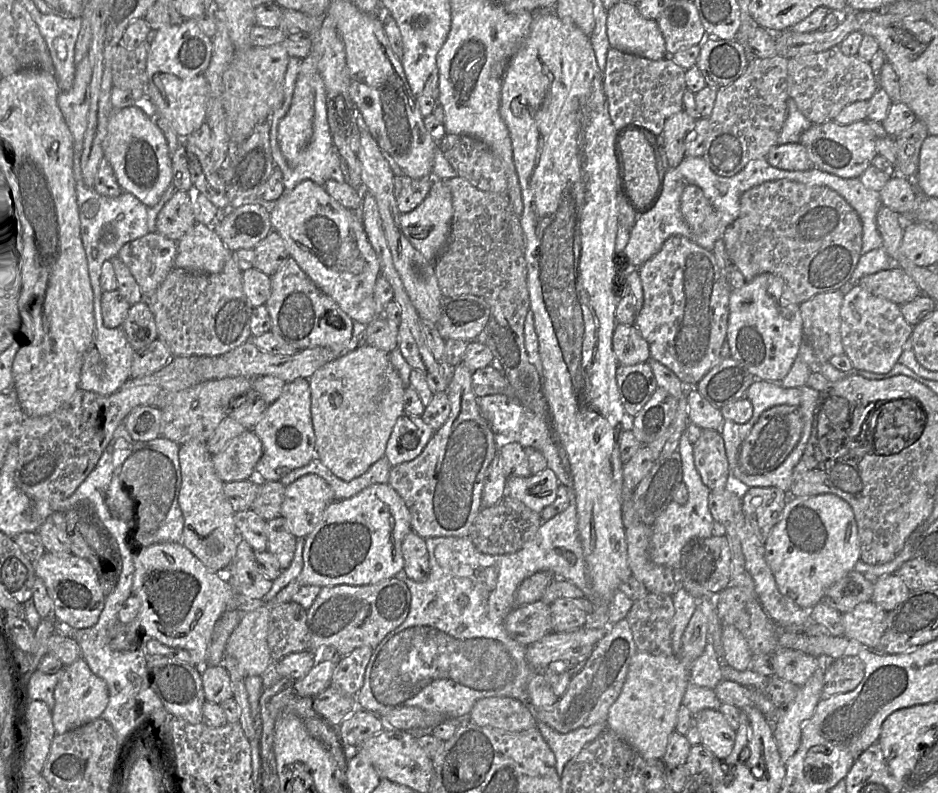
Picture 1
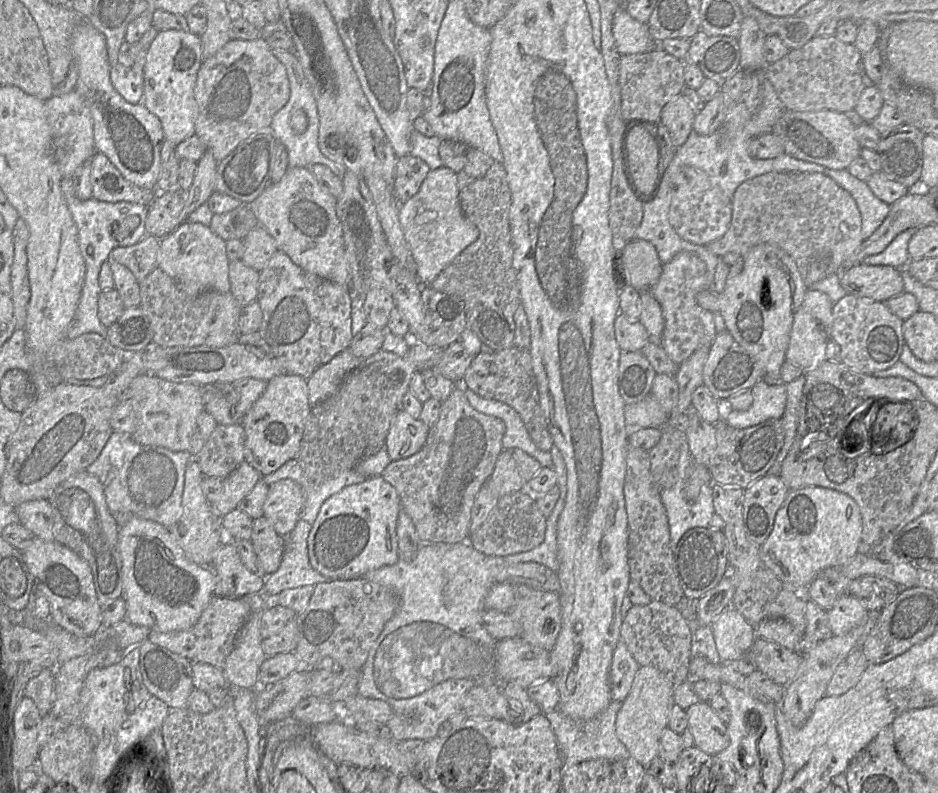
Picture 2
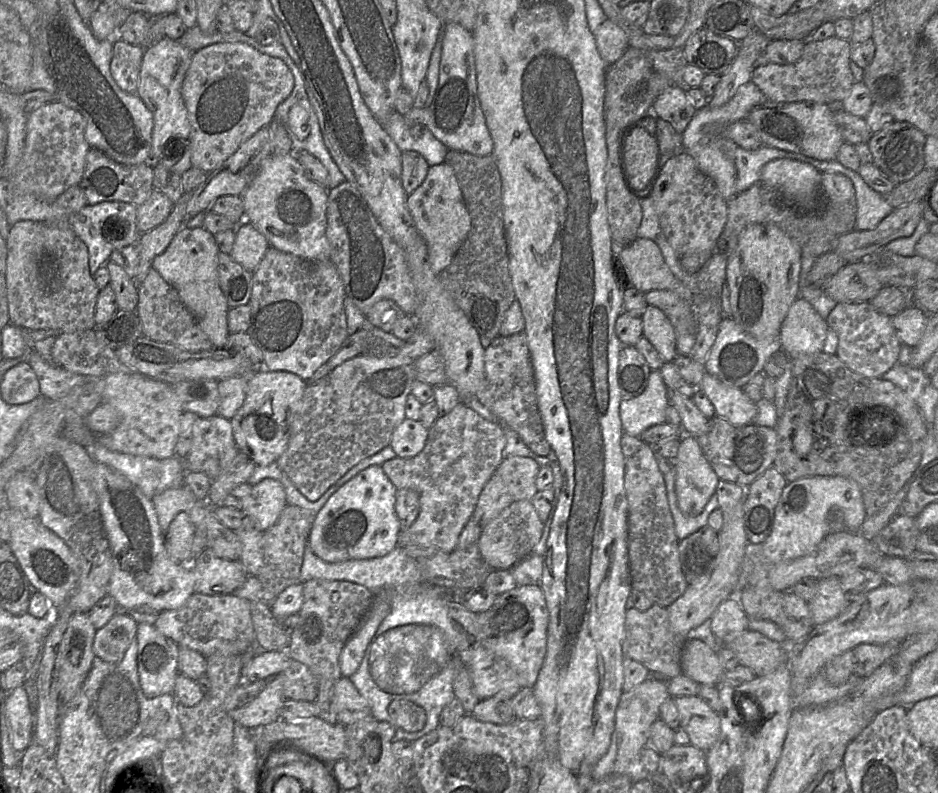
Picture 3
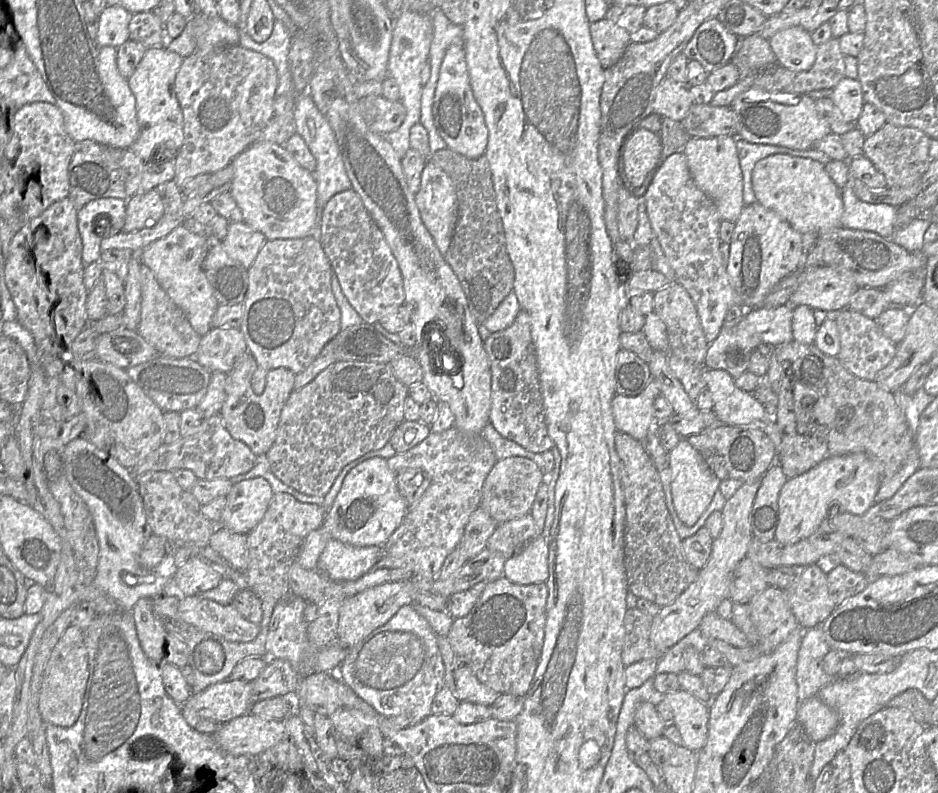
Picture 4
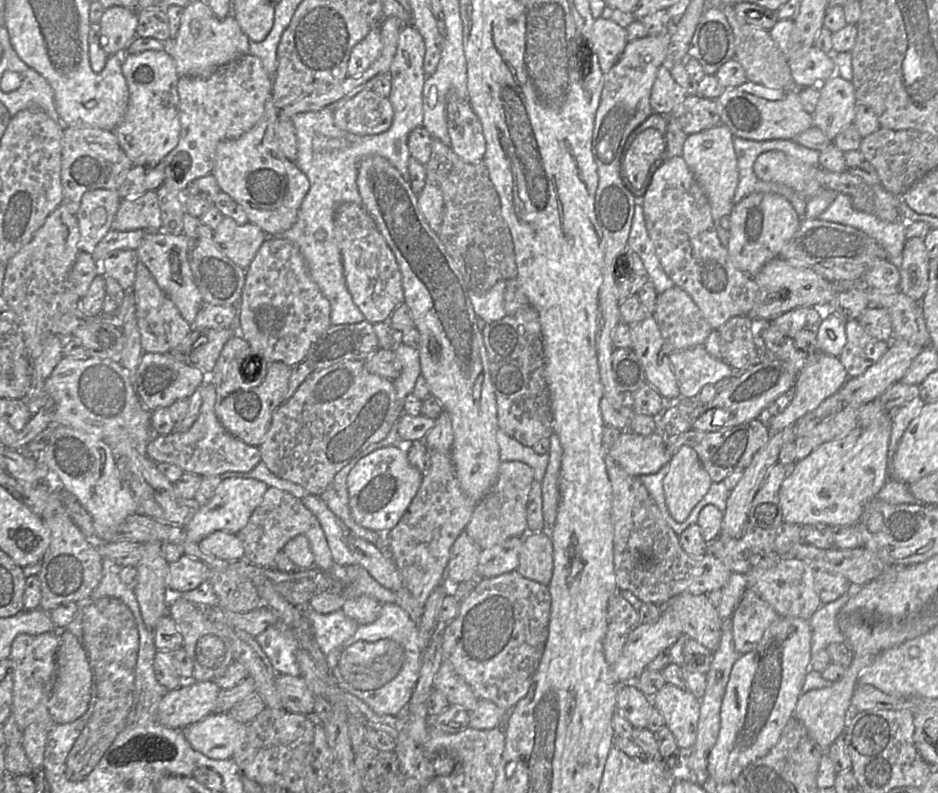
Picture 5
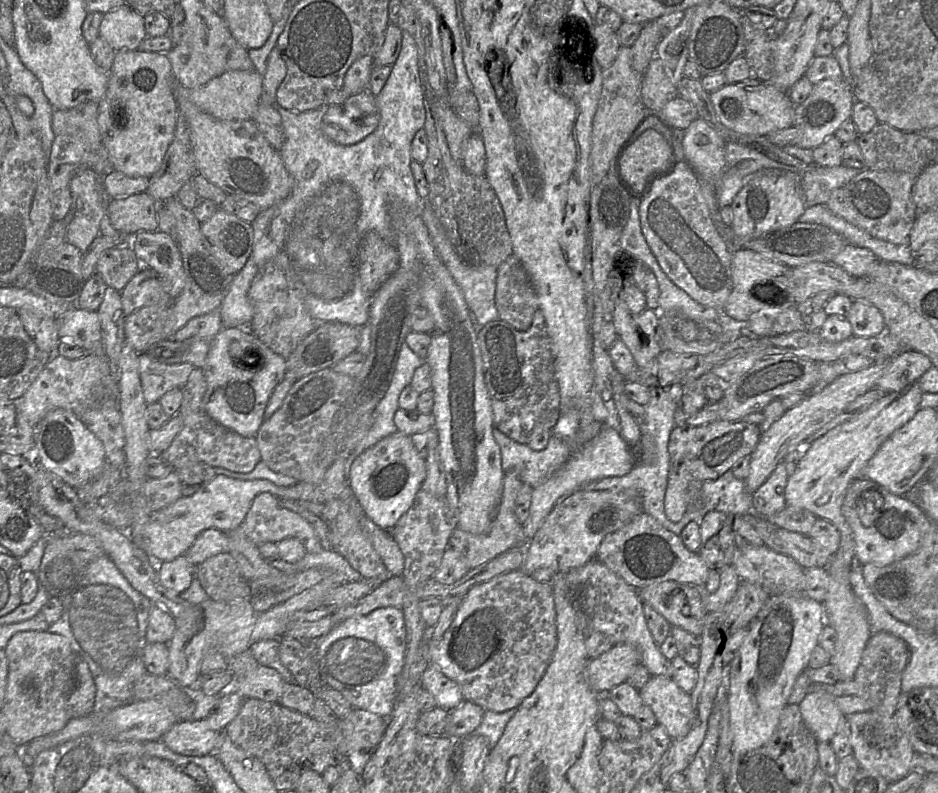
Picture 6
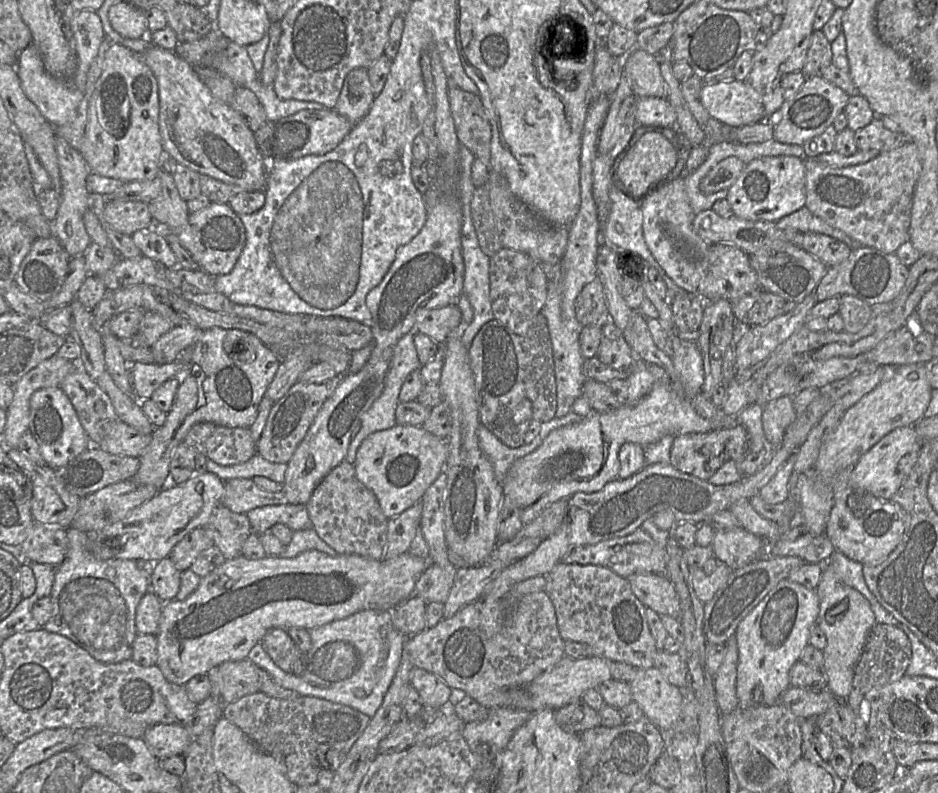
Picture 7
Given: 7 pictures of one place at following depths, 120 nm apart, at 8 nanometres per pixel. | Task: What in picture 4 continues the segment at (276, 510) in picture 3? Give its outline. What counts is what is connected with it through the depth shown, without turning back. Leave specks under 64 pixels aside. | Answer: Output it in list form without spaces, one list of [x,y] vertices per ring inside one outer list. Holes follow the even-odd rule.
[[[252,478],[233,484],[226,497],[226,506],[218,526],[247,534],[263,518],[274,492],[269,482]]]

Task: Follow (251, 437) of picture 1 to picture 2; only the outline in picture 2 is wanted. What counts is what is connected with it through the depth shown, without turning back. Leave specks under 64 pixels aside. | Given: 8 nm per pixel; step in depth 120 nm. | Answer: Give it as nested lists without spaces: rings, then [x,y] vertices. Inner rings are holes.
[[[241,423],[218,424],[199,453],[192,457],[205,476],[226,478],[245,461],[245,442]]]

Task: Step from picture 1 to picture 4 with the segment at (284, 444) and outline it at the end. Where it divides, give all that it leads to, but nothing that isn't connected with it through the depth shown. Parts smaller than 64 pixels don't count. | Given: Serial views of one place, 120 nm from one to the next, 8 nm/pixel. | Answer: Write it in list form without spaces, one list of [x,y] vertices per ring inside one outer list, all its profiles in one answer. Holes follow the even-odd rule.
[[[249,351],[236,359],[233,368],[227,373],[226,399],[220,410],[220,417],[234,439],[245,443],[256,456],[261,456],[274,443],[281,410],[294,390],[296,374],[286,368],[268,370],[265,388],[257,394],[253,390],[252,380],[258,368],[259,365]]]

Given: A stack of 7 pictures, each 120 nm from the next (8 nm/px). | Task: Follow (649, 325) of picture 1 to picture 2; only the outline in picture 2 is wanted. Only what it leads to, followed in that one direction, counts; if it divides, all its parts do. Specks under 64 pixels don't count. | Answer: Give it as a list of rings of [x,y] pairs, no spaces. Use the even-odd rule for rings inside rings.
[[[684,251],[662,265],[660,278],[650,289],[650,293],[661,306],[665,322],[659,345],[677,365],[690,357],[698,348],[712,345],[717,335],[713,313],[700,307],[696,302],[698,293],[711,289],[713,279],[714,274],[708,271],[704,261]]]

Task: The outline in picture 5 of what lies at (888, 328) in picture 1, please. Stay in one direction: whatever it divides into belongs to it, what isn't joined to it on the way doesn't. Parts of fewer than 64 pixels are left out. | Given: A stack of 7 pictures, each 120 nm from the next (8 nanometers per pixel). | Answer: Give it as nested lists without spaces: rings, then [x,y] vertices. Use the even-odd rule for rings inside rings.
[[[857,319],[846,320],[847,341],[839,359],[849,377],[863,374],[888,351],[889,342],[868,334]]]

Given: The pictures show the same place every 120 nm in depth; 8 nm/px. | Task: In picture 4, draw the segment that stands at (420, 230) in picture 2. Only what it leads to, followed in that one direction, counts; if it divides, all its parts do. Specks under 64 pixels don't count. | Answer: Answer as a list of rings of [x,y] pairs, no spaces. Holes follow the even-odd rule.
[[[427,161],[414,199],[423,224],[444,256],[458,218],[458,200],[451,178],[433,162]]]

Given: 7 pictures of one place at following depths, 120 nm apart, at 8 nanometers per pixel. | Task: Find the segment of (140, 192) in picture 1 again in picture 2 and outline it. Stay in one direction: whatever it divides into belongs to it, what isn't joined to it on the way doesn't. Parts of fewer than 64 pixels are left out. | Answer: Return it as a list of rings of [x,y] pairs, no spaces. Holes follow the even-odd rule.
[[[87,20],[74,28],[70,40],[72,60],[79,72],[74,90],[84,98],[90,110],[95,148],[107,156],[125,179],[141,188],[156,189],[165,141],[161,121],[142,103],[131,104],[115,90],[110,80],[105,38]]]

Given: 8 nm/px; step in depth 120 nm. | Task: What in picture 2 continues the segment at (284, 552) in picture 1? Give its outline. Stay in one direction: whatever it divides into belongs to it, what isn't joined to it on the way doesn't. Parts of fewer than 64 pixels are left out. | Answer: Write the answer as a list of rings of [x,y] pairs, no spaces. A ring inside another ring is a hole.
[[[263,516],[253,519],[250,541],[257,555],[259,573],[267,576],[275,572],[281,564],[285,550],[284,537],[279,535],[272,523]]]

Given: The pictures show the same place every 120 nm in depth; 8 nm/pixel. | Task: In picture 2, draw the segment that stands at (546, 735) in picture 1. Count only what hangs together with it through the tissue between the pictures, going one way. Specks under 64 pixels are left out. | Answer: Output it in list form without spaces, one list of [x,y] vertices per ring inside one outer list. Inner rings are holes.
[[[612,701],[602,714],[589,721],[566,716],[558,710],[545,714],[551,724],[562,756],[562,774],[571,766],[586,760],[631,757],[626,746],[616,735],[615,723],[622,704],[623,701]]]

